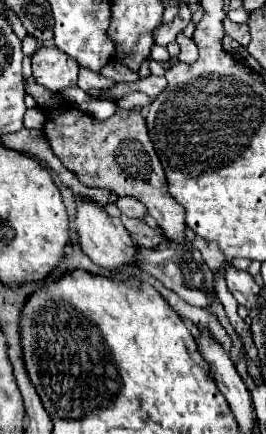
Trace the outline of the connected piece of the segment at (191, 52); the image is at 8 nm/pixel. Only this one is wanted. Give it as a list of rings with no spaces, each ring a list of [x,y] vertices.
[[[194,41],[191,43],[191,45],[189,45],[189,47],[181,47],[181,43],[178,44],[180,46],[178,60],[187,64],[193,64],[198,58],[198,48]]]

